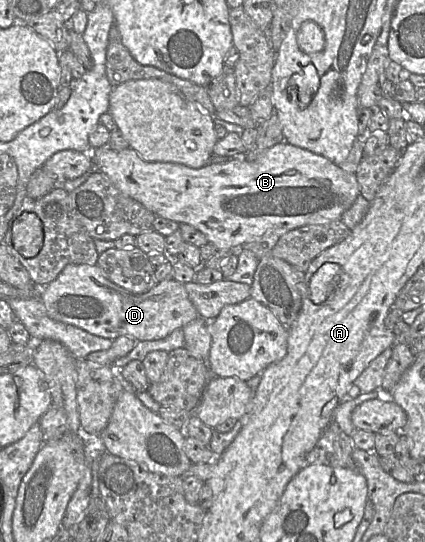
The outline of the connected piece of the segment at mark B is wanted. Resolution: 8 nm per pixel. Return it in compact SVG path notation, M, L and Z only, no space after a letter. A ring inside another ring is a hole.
M285 141L267 149L253 161L231 160L190 168L171 162L147 162L131 148L113 150L108 146L89 153L92 166L105 174L125 195L142 204L156 216L185 223L201 231L218 250L238 249L242 244L309 224L340 220L360 194L356 175L345 172L324 156Z

